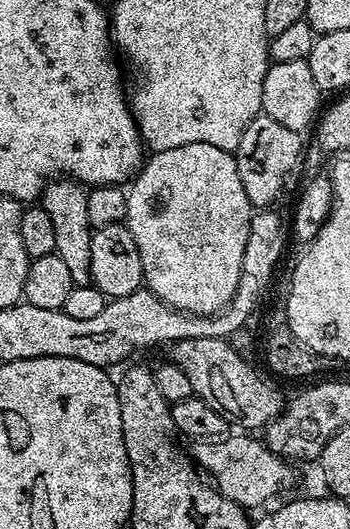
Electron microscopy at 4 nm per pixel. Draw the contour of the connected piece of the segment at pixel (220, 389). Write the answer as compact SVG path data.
M188 338L175 340L169 345L169 363L180 366L188 382L192 382L195 396L199 396L208 406L212 406L223 416L243 424L243 429L265 429L271 420L275 420L284 407L284 396L281 396L266 380L258 377L256 369L250 365L247 357L236 354L226 338Z

